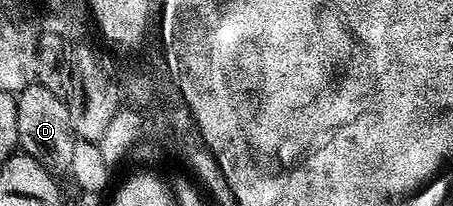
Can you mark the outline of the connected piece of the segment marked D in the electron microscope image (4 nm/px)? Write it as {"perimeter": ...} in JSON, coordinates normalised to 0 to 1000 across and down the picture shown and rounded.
{"perimeter":[[[82,398],[62,413],[46,442],[38,461],[35,490],[40,694],[51,743],[71,752],[91,806],[113,840],[148,840],[170,689],[157,612],[148,490]]]}

